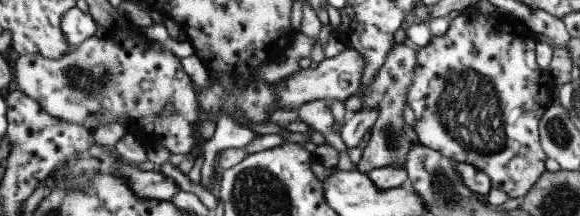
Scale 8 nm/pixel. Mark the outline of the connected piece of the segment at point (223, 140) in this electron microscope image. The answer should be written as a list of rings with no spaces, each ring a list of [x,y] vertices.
[[[218,112],[216,114],[218,119],[216,132],[214,137],[205,142],[204,145],[204,162],[201,167],[201,179],[200,184],[204,186],[204,189],[208,189],[209,184],[212,182],[214,173],[216,172],[214,167],[215,157],[221,150],[226,148],[242,148],[256,138],[260,138],[260,134],[252,132],[247,127],[240,126],[236,121],[232,121],[228,114],[224,112]]]

